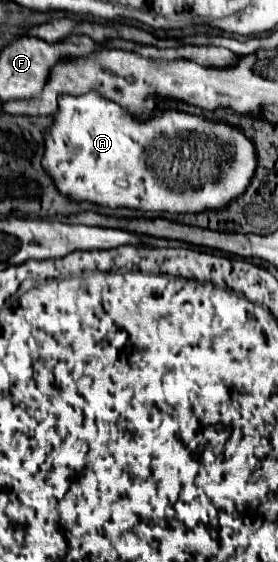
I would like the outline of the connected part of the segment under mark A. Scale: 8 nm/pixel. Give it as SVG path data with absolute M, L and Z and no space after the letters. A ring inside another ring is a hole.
M98 93L78 97L60 97L54 127L46 135L46 151L42 167L50 173L60 193L72 201L92 201L100 205L128 207L156 213L198 213L204 209L222 209L234 197L242 195L254 175L256 155L252 141L226 123L206 123L202 117L166 111L154 111L154 119L138 123L132 115L102 99Z

